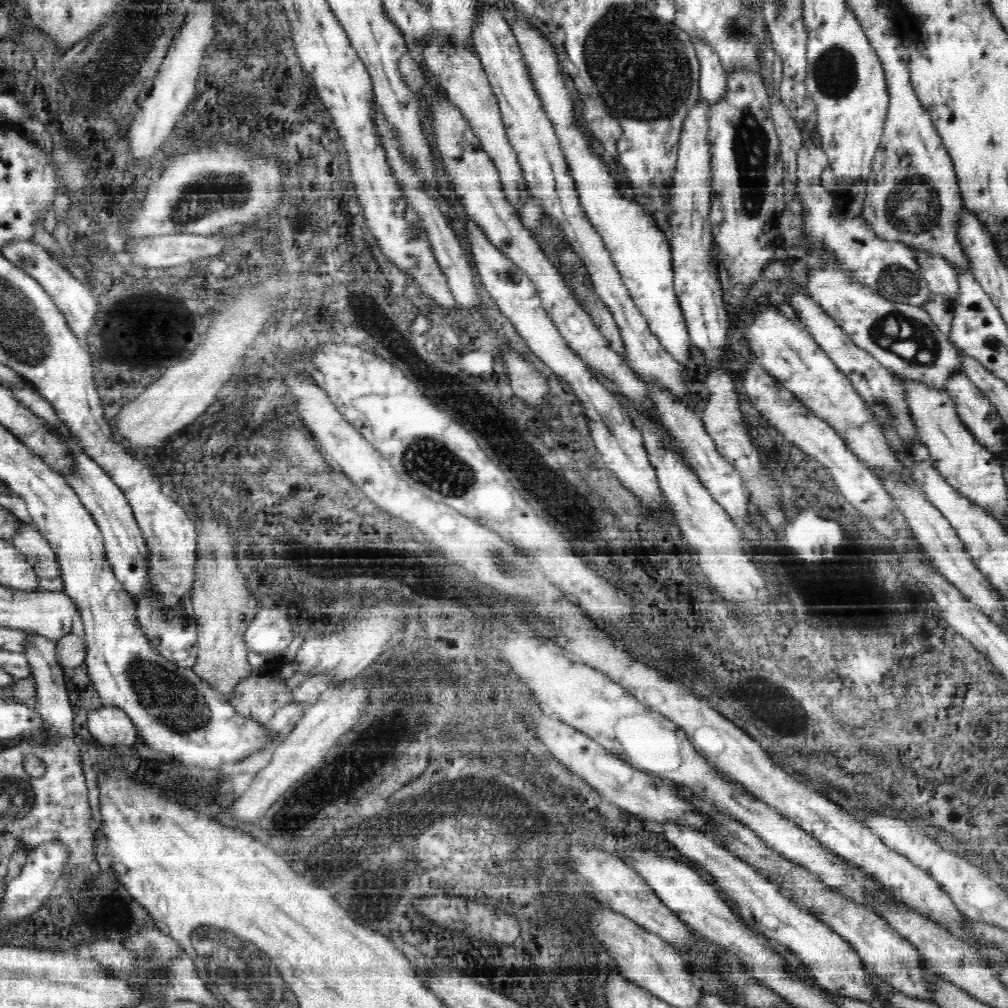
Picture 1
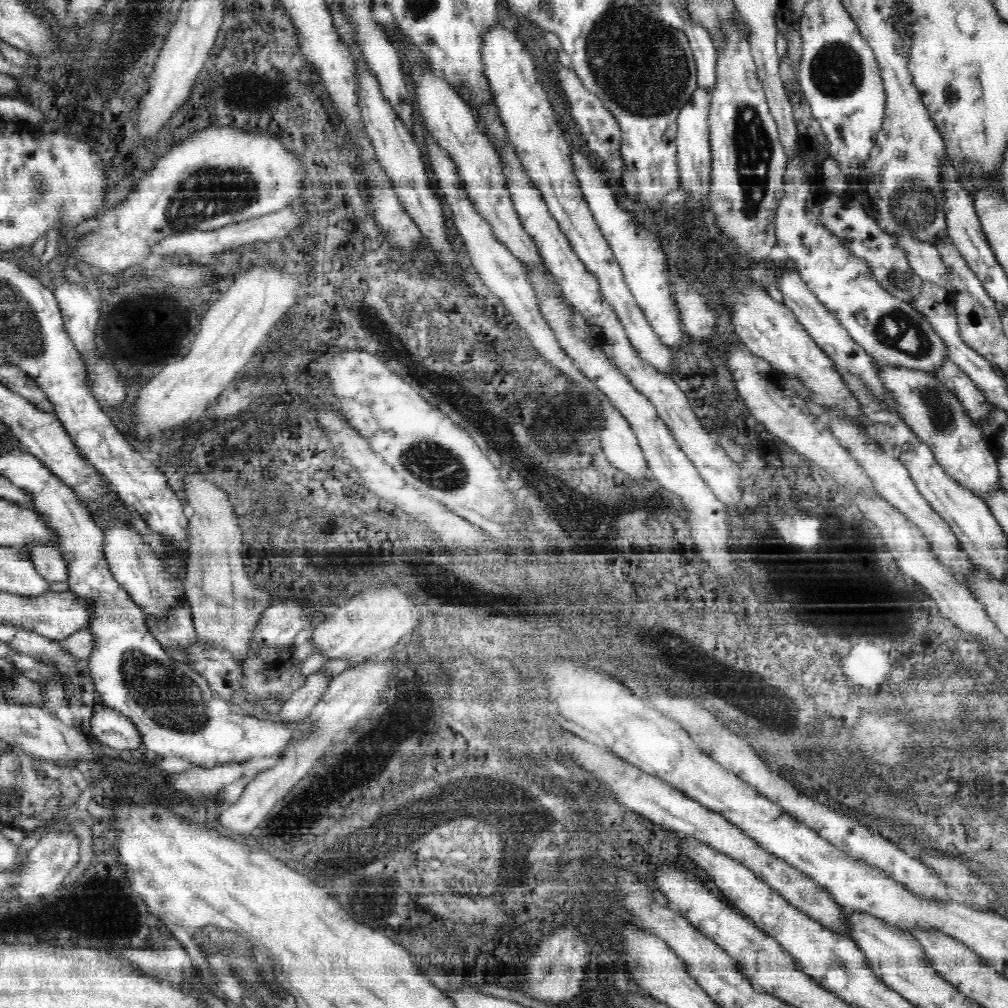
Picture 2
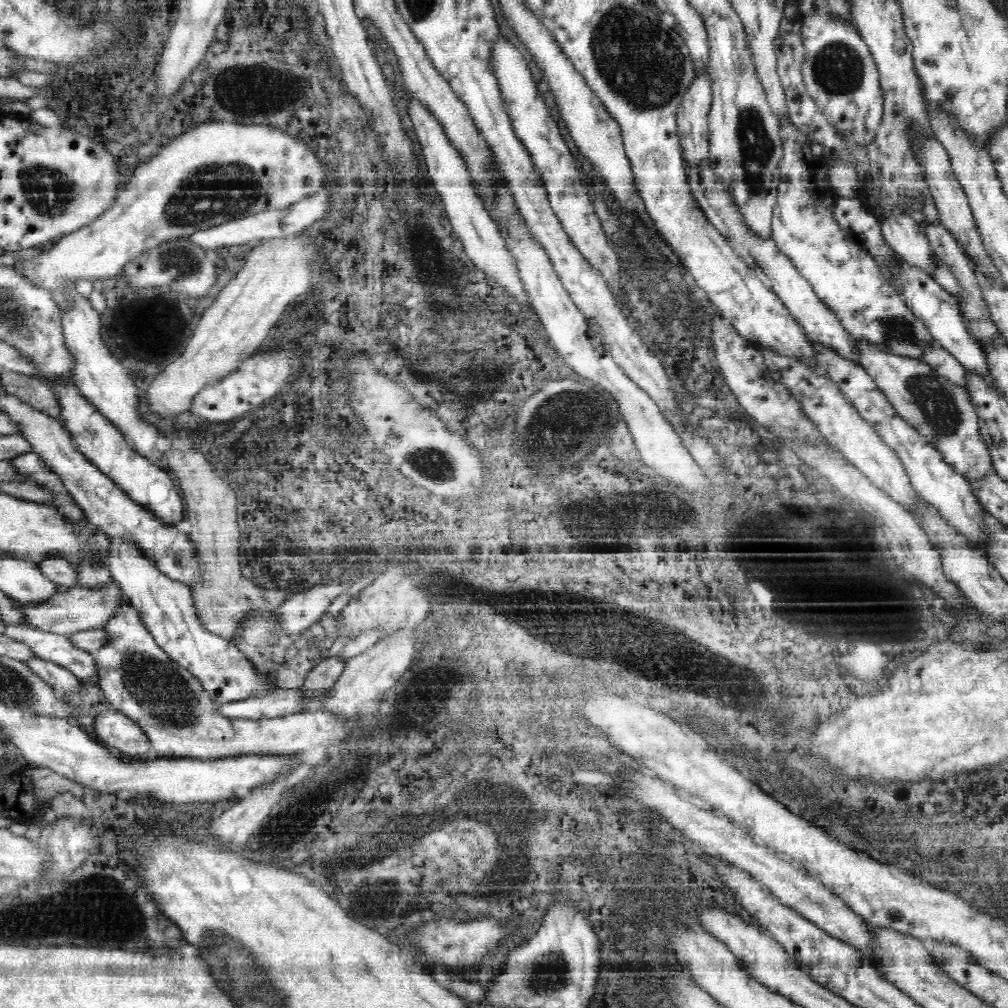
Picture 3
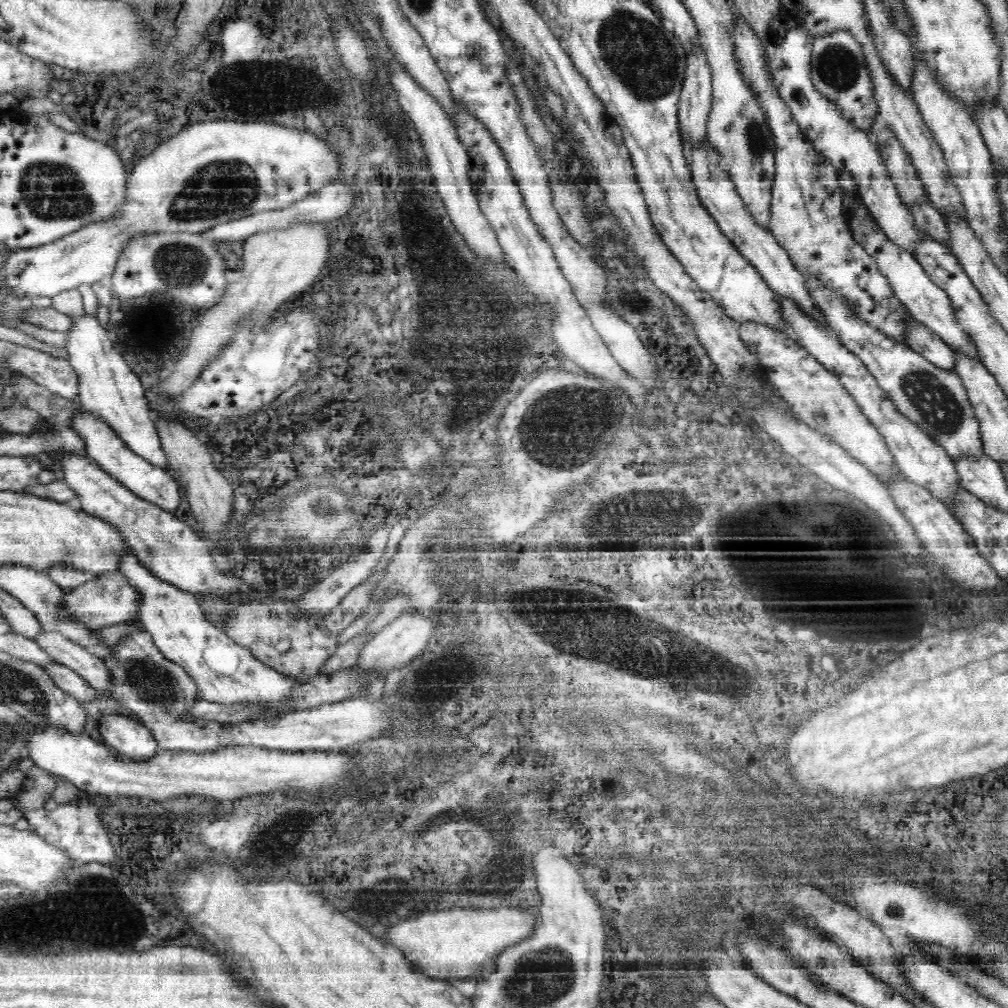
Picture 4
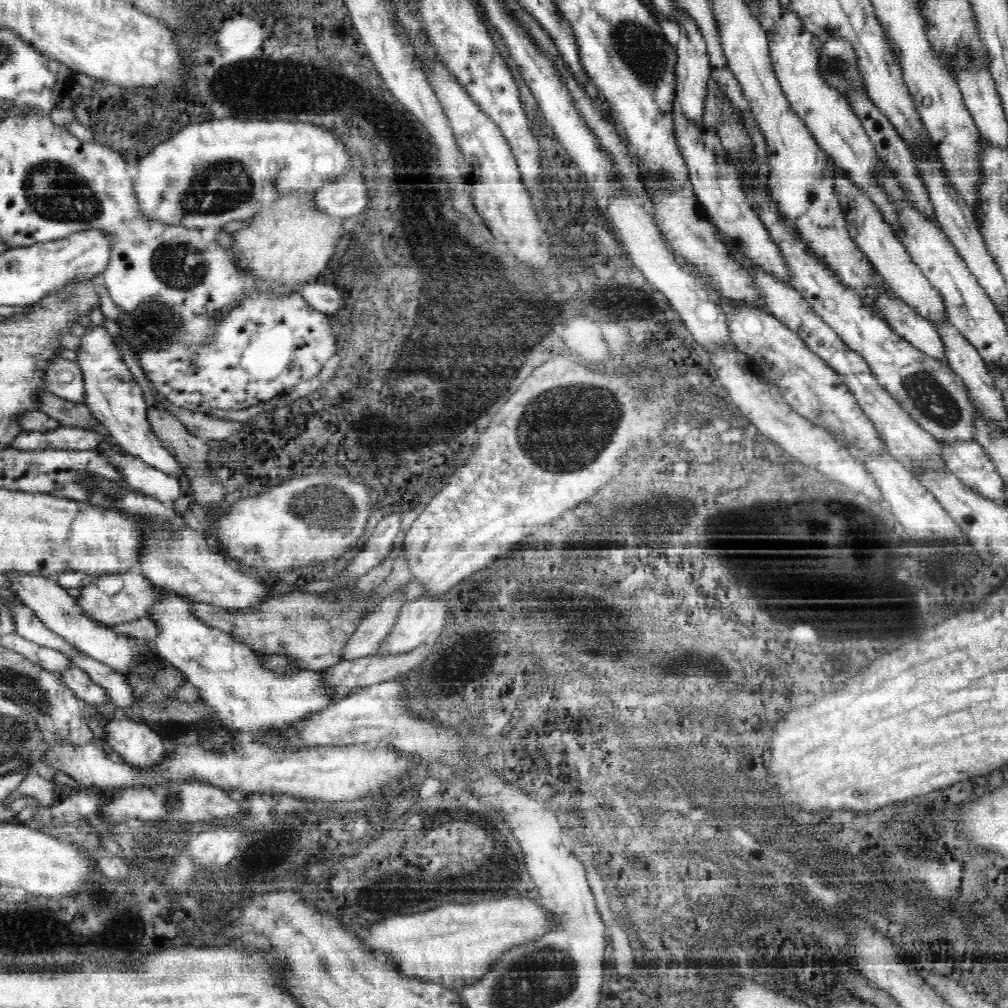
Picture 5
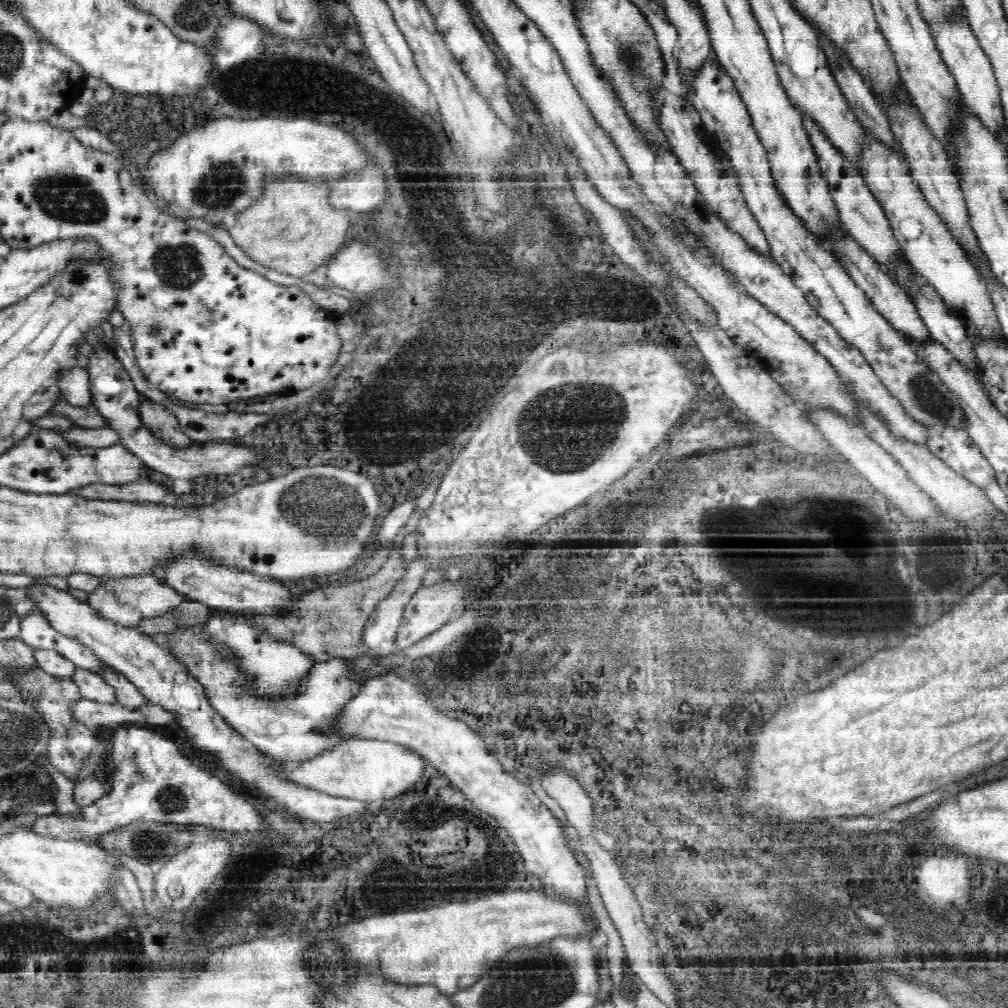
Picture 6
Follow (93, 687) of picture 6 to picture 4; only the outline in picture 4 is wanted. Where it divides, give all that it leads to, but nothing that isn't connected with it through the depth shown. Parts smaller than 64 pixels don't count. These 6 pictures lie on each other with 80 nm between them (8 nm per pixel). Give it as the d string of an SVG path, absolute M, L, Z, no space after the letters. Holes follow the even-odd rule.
M58 662L56 664L48 664L48 666L42 666L42 669L52 677L54 684L59 689L65 690L65 692L68 692L80 703L92 701L99 694L82 676L67 666L58 664Z

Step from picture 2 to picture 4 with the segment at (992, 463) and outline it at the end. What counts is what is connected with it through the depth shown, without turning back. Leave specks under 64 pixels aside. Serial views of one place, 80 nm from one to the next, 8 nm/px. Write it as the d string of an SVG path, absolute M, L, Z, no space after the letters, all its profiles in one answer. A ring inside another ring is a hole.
M803 273L803 278L806 279L812 299L816 302L814 305L818 305L819 310L822 310L828 326L842 344L863 362L900 413L932 437L953 461L960 462L962 458L984 454L980 421L975 415L958 372L944 372L944 369L938 369L920 353L914 352L910 345L897 344L895 340L883 336L876 329L861 324L860 320L851 316L849 306L845 306L837 296L825 290L815 278L808 276L808 273Z

